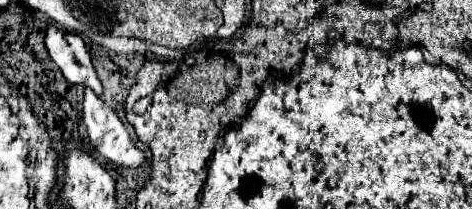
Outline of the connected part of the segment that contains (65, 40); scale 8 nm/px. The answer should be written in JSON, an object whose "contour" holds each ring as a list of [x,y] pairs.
{"contour":[[[49,26],[45,30],[45,46],[51,60],[61,68],[71,84],[89,86],[97,96],[101,96],[101,80],[91,64],[91,54],[77,34]]]}

